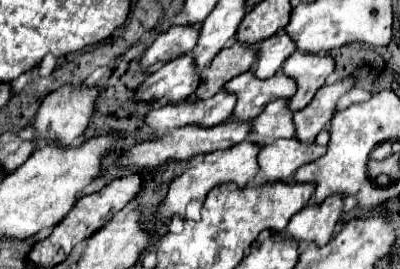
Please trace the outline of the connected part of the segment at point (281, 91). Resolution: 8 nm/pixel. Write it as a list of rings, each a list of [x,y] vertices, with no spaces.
[[[252,70],[232,78],[226,88],[228,92],[234,92],[238,96],[238,104],[234,108],[232,118],[234,120],[252,120],[262,112],[262,108],[278,98],[290,98],[298,90],[296,82],[286,76],[284,72],[274,74],[272,78],[260,80],[254,76]]]

